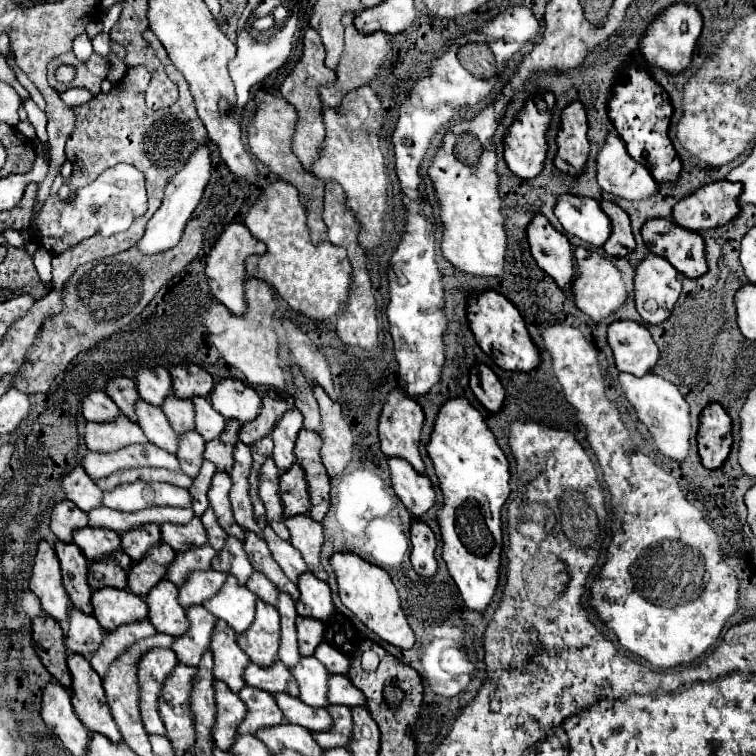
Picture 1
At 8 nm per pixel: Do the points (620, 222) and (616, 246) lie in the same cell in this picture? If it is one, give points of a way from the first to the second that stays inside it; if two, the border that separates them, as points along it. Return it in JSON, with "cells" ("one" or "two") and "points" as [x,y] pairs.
{"cells":"one","points":[[614,248]]}

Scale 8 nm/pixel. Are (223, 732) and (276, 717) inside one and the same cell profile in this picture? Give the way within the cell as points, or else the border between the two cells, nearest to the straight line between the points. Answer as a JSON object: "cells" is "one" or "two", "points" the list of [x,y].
{"cells":"two","points":[[238,694],[238,697],[242,699],[247,707],[246,718],[238,727],[239,734]]}

